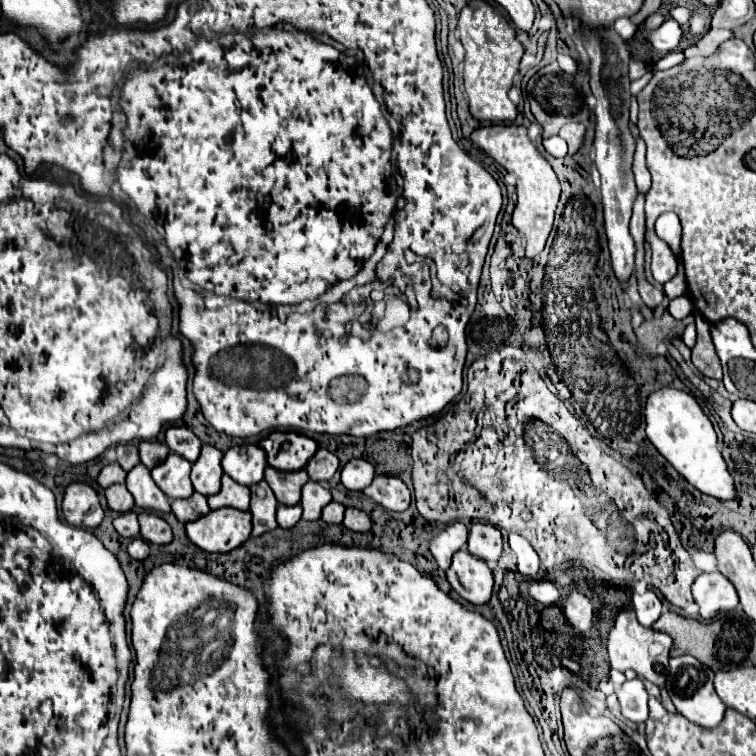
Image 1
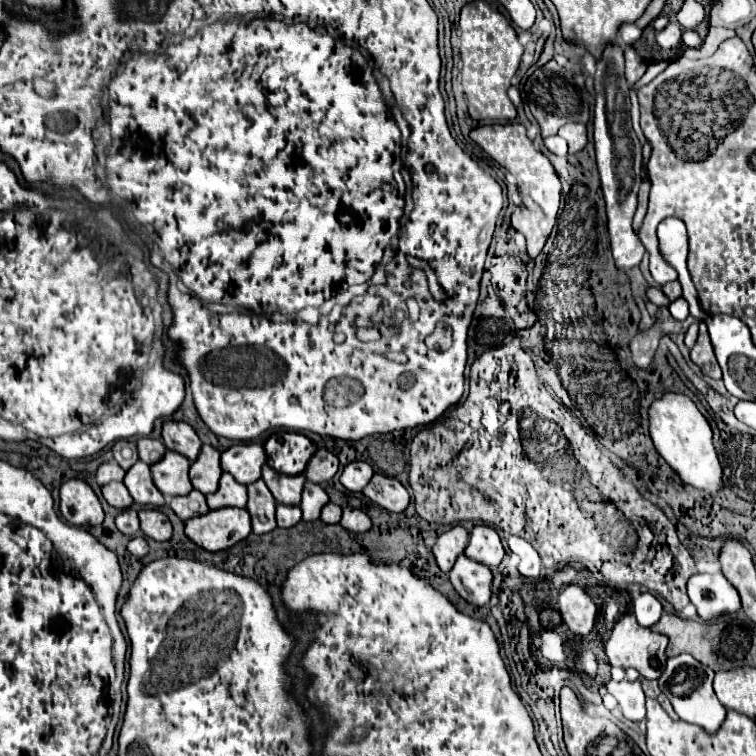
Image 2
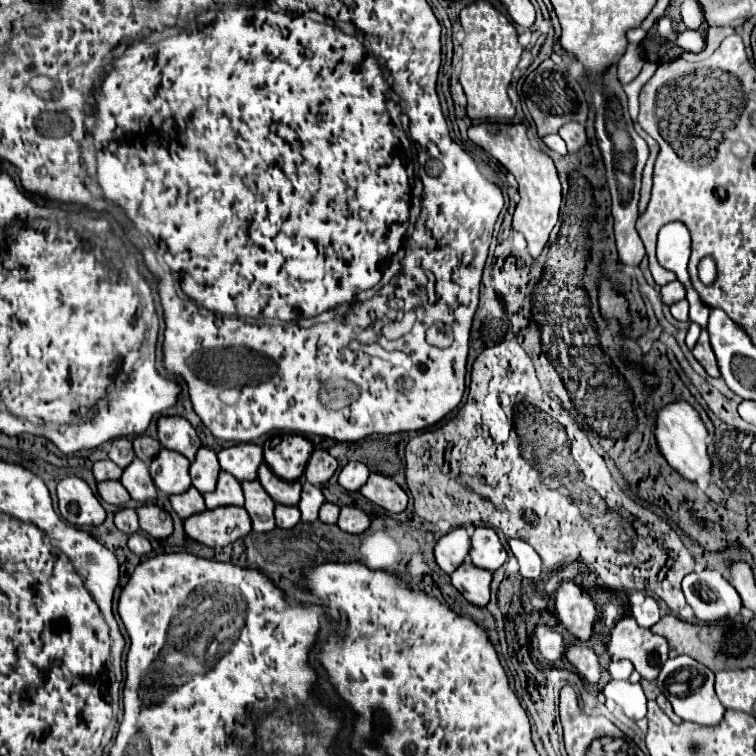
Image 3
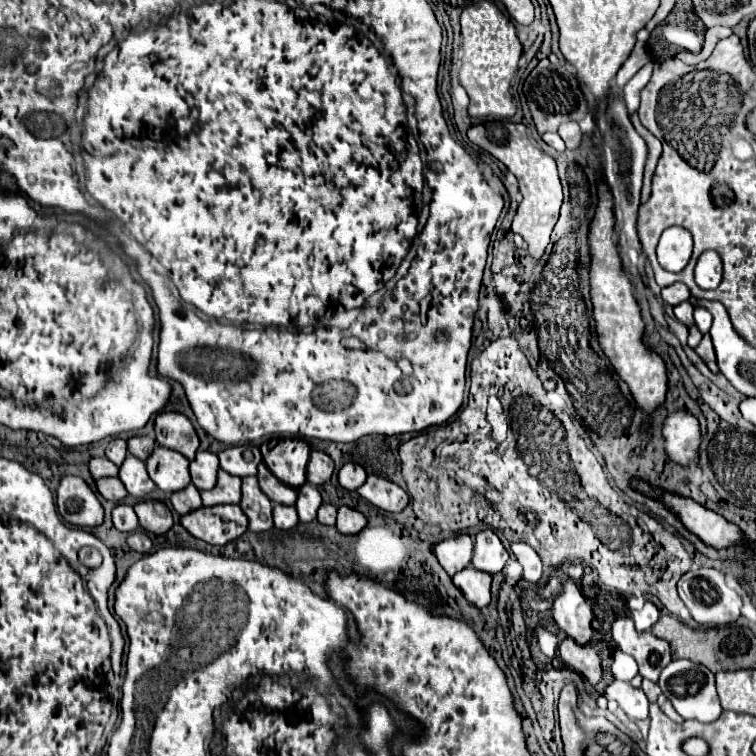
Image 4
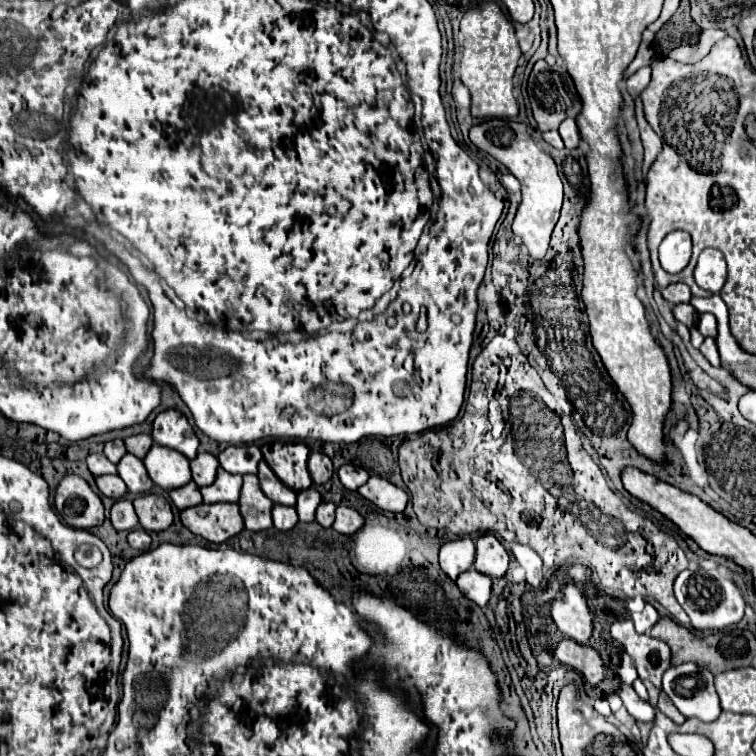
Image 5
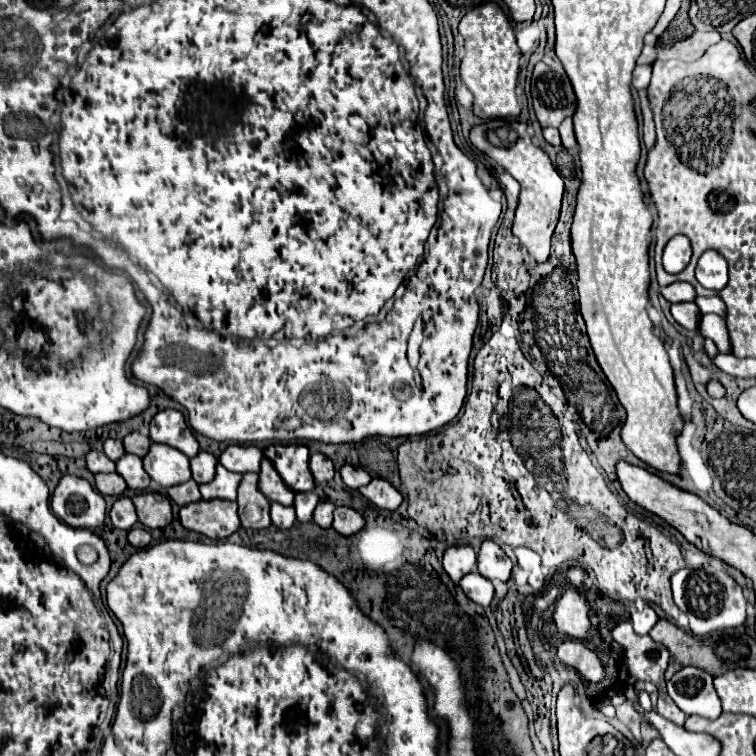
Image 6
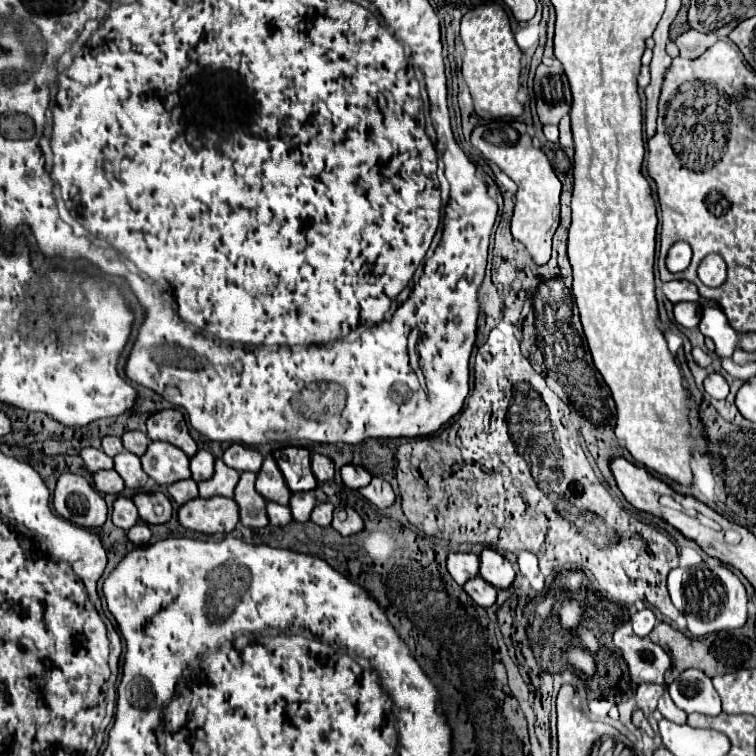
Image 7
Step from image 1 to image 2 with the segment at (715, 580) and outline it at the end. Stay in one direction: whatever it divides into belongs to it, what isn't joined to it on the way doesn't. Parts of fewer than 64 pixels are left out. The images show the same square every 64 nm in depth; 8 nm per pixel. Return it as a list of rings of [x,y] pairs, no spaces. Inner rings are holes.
[[[694,574],[688,584],[688,598],[696,606],[702,620],[712,620],[722,614],[740,610],[740,596],[734,586],[718,574]]]

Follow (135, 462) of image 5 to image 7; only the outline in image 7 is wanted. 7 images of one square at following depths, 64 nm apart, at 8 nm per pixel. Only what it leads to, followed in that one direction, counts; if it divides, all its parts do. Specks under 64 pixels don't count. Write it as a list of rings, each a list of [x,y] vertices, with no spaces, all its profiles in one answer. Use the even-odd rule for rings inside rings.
[[[122,452],[122,454],[114,456],[114,470],[122,476],[126,488],[138,490],[148,480],[146,472],[140,466],[140,458],[136,454],[132,454],[132,452]]]

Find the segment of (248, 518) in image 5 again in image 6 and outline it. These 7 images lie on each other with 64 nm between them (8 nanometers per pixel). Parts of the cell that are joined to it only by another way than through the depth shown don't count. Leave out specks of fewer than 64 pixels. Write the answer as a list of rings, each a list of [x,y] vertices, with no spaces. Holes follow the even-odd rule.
[[[244,474],[238,486],[238,512],[244,528],[262,530],[270,526],[270,504],[258,490],[258,474]]]

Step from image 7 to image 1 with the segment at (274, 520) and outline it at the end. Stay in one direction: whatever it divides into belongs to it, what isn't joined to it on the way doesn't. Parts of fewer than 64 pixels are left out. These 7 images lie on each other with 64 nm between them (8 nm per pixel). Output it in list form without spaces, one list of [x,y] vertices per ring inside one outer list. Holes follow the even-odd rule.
[[[278,506],[278,524],[280,528],[292,528],[302,518],[302,506]]]

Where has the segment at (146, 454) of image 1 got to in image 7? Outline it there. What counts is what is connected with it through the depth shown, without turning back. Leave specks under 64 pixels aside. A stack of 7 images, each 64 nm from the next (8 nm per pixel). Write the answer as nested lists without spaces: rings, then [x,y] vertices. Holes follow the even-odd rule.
[[[134,430],[134,432],[126,432],[126,434],[122,436],[122,444],[124,444],[124,448],[130,450],[132,454],[142,456],[142,454],[146,452],[148,444],[150,444],[150,438],[148,438],[144,432]]]

